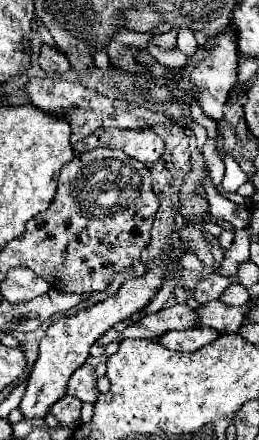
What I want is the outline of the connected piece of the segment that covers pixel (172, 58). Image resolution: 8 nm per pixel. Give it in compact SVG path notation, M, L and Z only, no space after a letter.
M153 39L147 41L147 51L149 51L161 65L165 65L165 67L173 67L175 71L183 69L183 65L185 65L185 61L187 61L187 57L185 57L177 47L163 49L163 47L155 45Z

